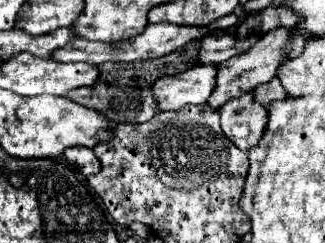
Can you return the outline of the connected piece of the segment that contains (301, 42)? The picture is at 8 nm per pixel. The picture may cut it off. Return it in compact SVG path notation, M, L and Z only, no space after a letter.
M273 30L269 34L265 34L261 40L257 40L245 54L233 58L233 60L227 60L225 64L219 64L217 66L217 86L215 90L211 92L207 104L215 110L221 108L221 104L229 102L231 98L237 98L237 96L243 96L245 92L251 92L253 88L269 82L275 72L277 72L277 66L287 60L287 58L293 58L301 52L301 48L305 46L305 36L295 36L293 40L287 42L287 36L285 36L285 30Z

